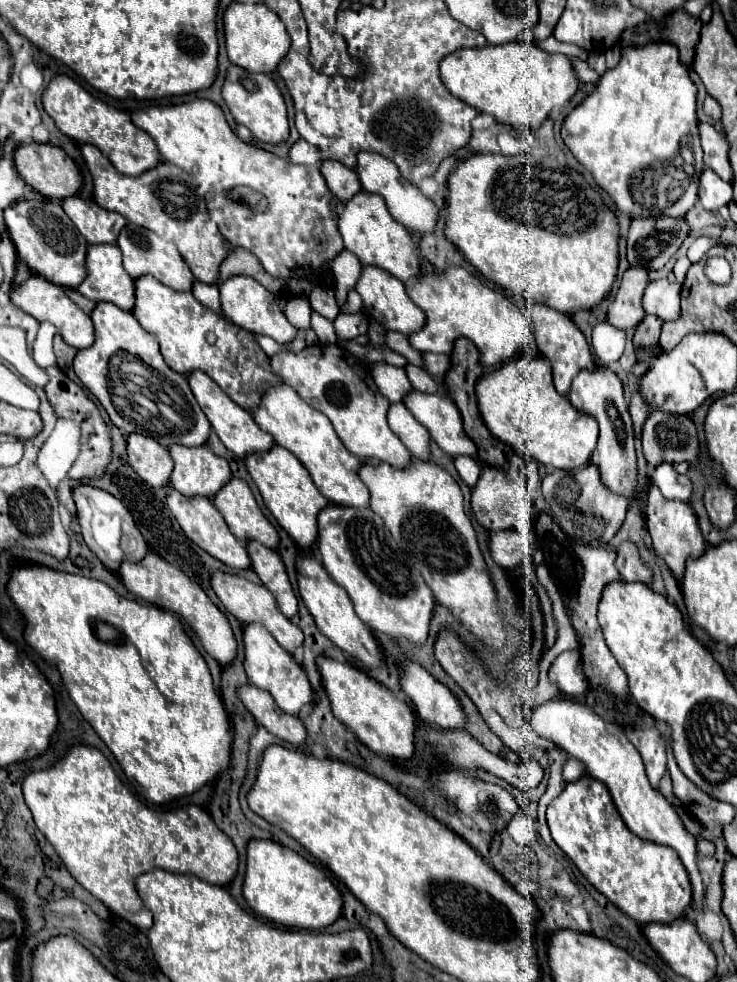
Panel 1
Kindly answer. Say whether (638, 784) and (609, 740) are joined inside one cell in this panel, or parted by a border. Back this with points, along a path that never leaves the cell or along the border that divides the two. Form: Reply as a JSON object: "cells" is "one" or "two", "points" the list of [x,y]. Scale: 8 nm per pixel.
{"cells":"one","points":[[622,764]]}

